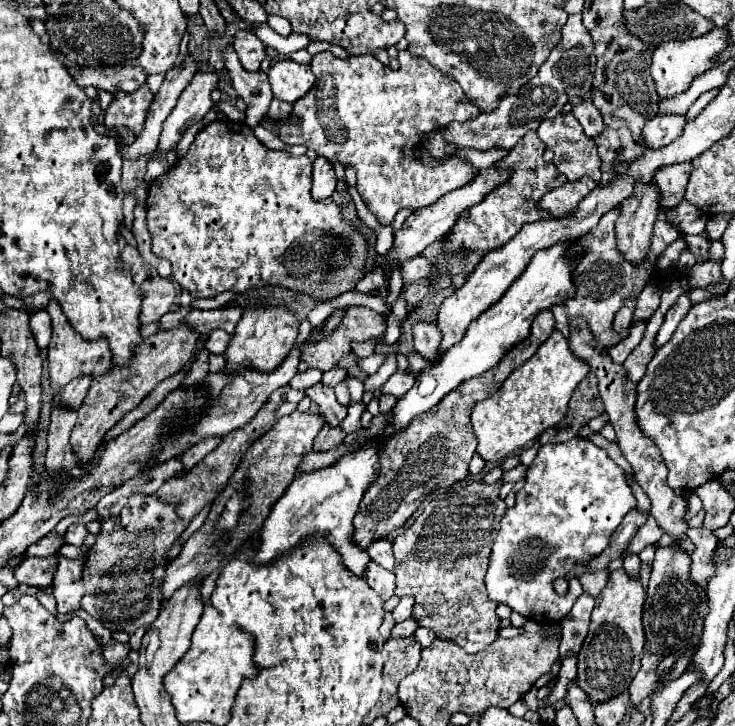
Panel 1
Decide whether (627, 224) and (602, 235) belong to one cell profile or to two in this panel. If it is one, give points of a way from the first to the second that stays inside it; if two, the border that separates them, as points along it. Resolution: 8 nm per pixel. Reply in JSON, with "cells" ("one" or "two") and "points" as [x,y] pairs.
{"cells":"two","points":[[620,206],[620,216],[615,224],[616,247],[621,256],[624,256],[626,261],[634,265]]}

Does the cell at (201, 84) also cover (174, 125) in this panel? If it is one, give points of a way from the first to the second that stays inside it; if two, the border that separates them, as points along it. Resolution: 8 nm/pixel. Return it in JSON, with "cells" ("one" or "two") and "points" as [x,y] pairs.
{"cells":"one","points":[[179,108]]}

